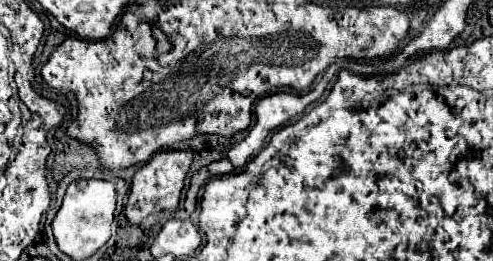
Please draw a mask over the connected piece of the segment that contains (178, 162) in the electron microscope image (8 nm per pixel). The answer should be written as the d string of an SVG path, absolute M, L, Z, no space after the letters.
M185 150L161 152L161 154L155 154L151 162L147 162L141 170L135 172L133 182L131 182L131 190L129 190L129 200L125 204L125 216L131 226L147 228L145 224L147 224L149 214L155 214L165 208L169 214L177 210L179 196L183 190L183 180L185 180L185 174L189 170L191 160L193 160L193 154L185 152Z

